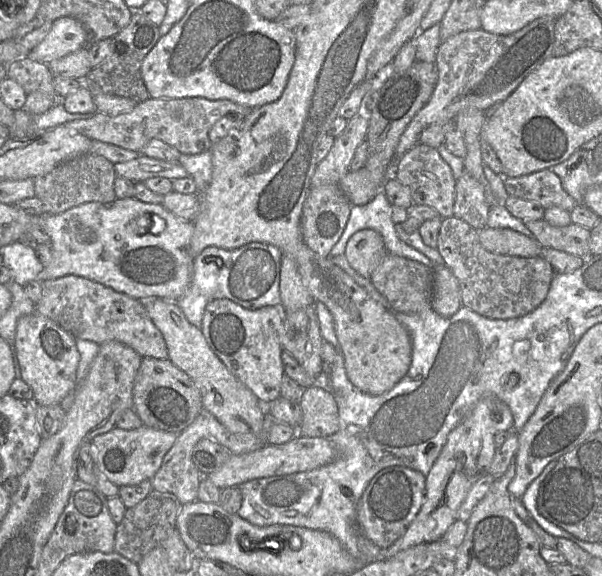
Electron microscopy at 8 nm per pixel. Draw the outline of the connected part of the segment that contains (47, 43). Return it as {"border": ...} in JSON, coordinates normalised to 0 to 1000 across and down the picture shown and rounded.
{"border":[[[120,30],[91,35],[78,63],[50,90],[51,104],[83,111],[136,82],[145,82],[146,57],[140,43]]]}

